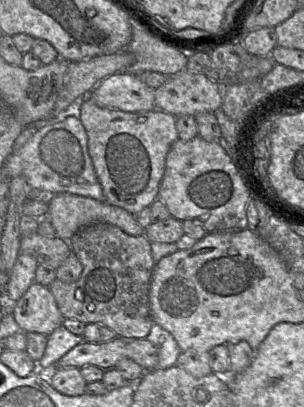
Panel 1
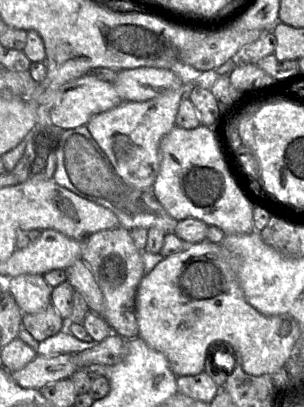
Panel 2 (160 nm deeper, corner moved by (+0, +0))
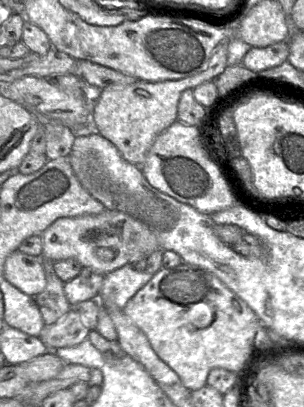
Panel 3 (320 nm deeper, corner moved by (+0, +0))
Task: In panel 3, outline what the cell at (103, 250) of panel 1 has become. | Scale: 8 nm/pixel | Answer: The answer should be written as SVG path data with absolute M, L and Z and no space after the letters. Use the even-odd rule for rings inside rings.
M83 268L78 276L64 284L65 296L73 307L88 300L98 300L104 275L90 268Z

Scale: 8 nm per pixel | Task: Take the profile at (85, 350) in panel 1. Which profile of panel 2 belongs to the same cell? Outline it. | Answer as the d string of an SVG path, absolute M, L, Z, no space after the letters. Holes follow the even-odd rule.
M74 354L37 355L22 369L11 372L11 376L22 388L41 390L51 382L70 378L77 370Z

